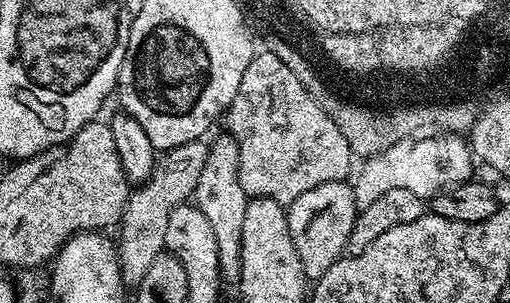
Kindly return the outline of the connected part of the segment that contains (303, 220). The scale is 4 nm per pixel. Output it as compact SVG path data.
M344 180L322 183L301 194L287 209L289 234L293 238L293 246L297 246L301 266L305 269L308 281L317 281L347 251L349 234L353 234L359 209L354 187Z

